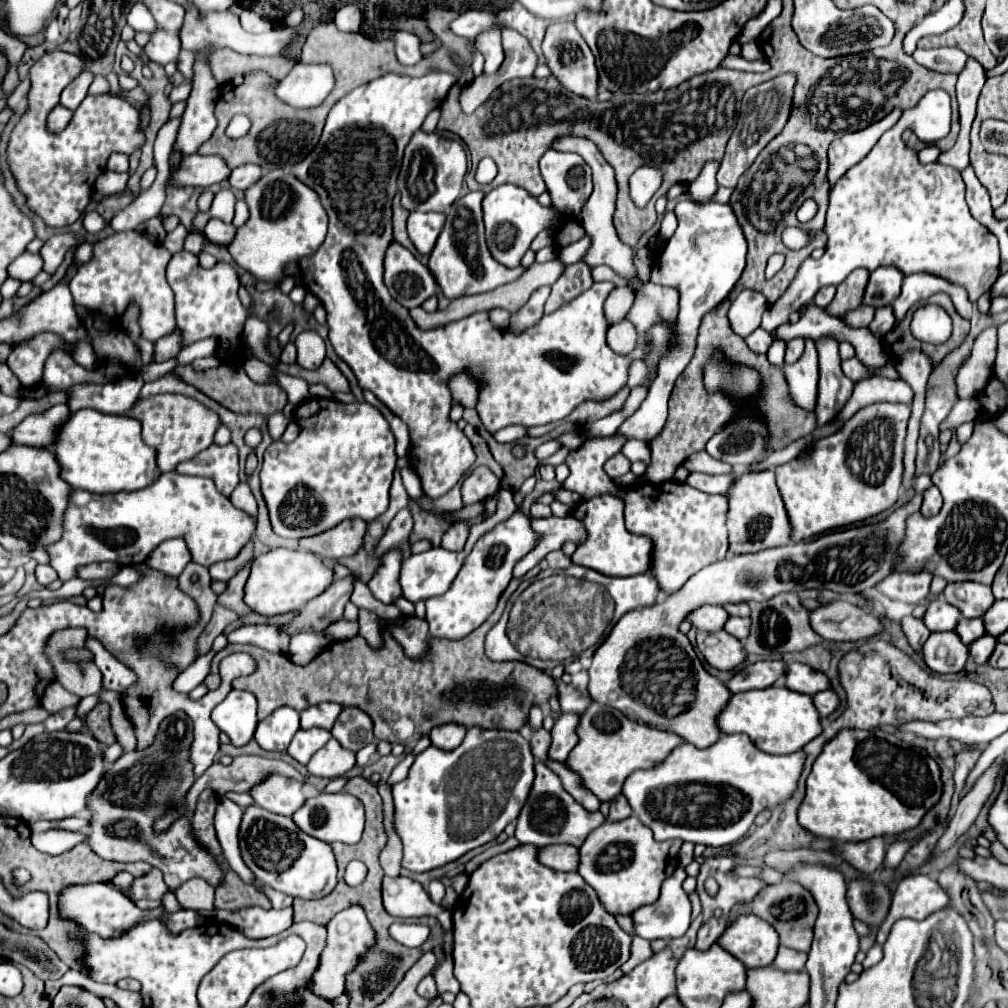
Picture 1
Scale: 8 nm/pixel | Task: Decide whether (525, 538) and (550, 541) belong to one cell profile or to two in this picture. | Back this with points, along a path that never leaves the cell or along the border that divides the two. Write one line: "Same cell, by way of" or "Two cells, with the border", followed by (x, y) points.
Two cells, with the border (514, 577), (513, 570), (516, 563), (522, 557), (531, 554), (541, 539), (539, 533), (536, 533), (531, 526), (531, 518)

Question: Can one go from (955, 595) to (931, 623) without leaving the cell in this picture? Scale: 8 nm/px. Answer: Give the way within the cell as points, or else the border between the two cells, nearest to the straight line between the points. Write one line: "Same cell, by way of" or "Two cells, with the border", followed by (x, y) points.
Two cells, with the border (941, 597), (943, 597), (946, 600), (946, 603), (949, 603), (952, 607), (956, 607), (956, 609), (960, 611), (961, 617)

